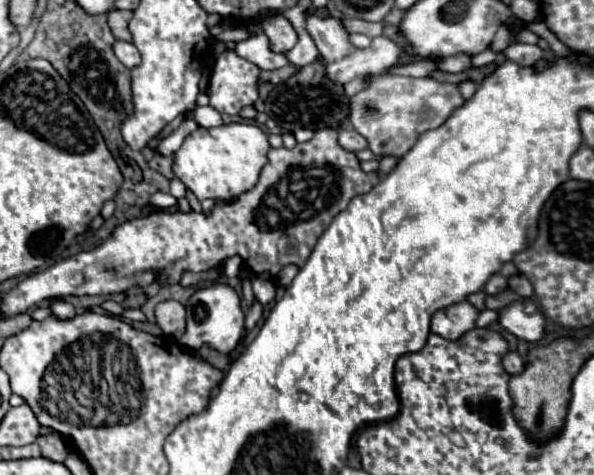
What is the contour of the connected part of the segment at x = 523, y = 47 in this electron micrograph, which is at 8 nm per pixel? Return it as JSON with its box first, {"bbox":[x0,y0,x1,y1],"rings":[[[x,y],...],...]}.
{"bbox":[503,41,553,67],"rings":[[[513,41],[503,53],[505,53],[505,57],[509,61],[513,61],[513,63],[517,63],[521,67],[531,67],[531,65],[535,65],[543,57],[553,59],[551,53],[539,49],[537,45],[527,45],[527,43],[519,43],[519,41]]]}

